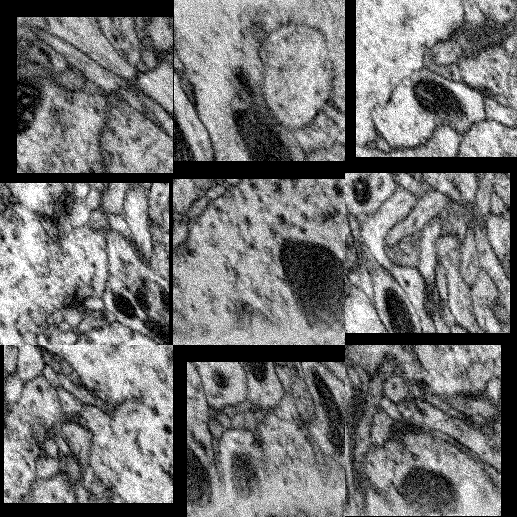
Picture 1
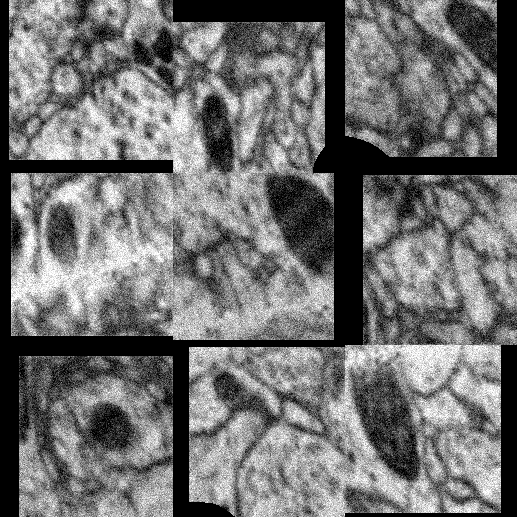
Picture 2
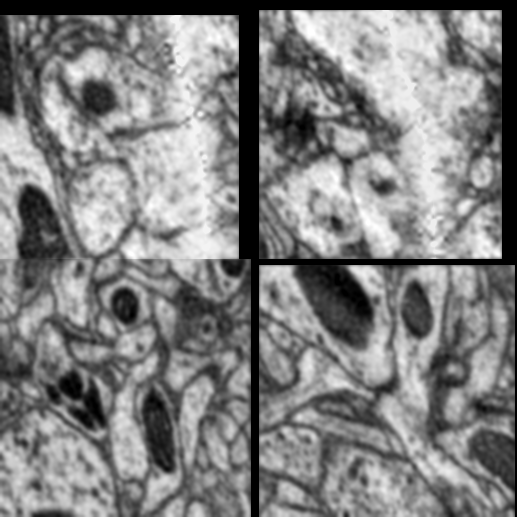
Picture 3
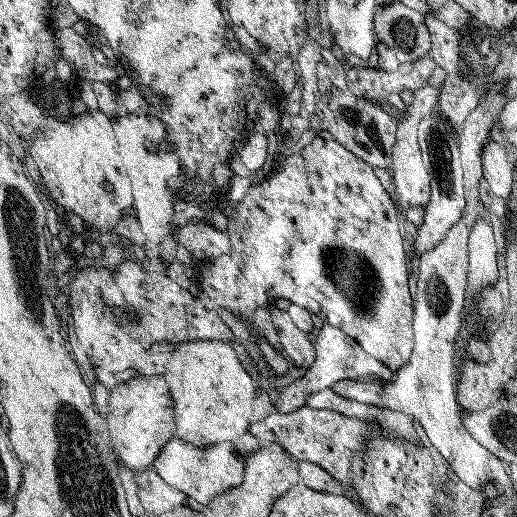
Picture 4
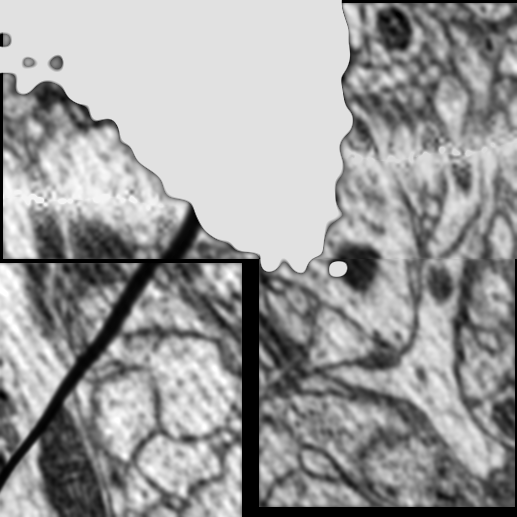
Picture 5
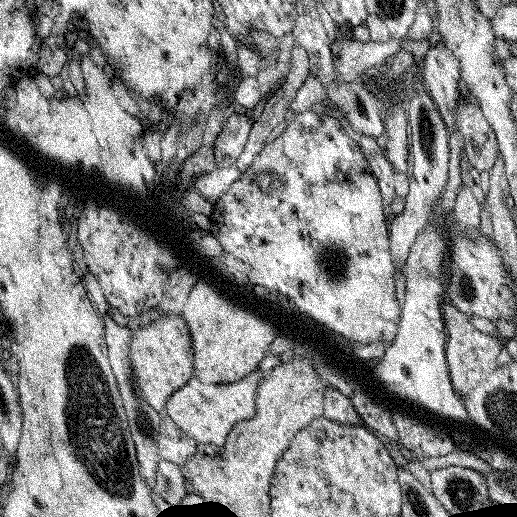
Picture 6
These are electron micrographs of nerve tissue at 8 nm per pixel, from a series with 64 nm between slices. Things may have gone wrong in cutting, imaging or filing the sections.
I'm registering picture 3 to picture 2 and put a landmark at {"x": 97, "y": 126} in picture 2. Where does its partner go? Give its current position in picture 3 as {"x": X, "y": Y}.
{"x": 8, "y": 466}

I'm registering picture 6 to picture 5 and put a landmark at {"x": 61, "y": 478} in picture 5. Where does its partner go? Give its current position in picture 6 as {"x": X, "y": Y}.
{"x": 81, "y": 427}

